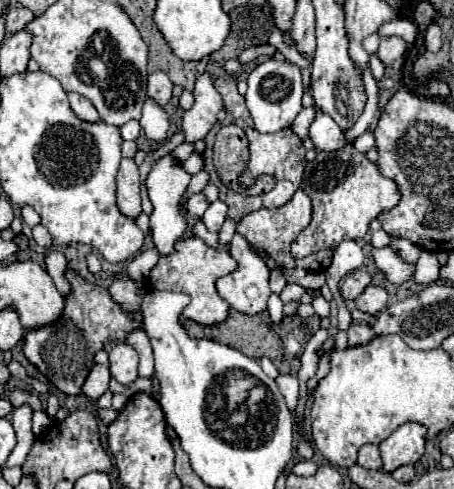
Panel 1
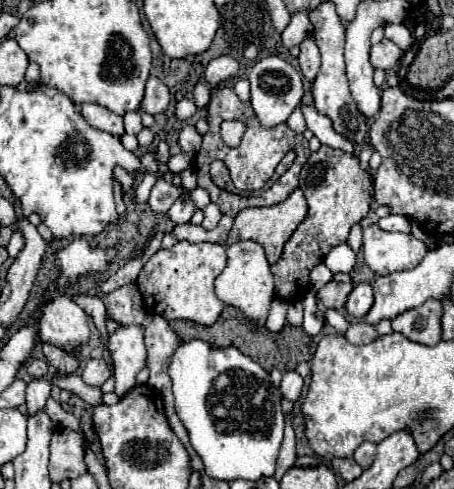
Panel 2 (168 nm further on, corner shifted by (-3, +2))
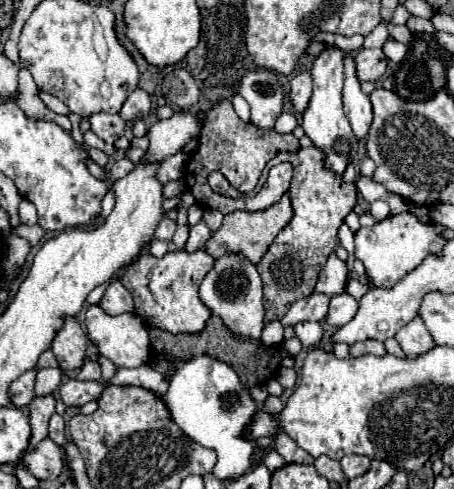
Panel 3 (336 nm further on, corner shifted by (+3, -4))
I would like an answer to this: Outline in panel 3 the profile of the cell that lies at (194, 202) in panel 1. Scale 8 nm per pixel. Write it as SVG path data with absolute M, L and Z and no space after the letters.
M165 216L161 222L159 222L159 226L157 226L157 230L155 230L155 238L159 238L159 240L171 240L171 236L173 236L173 232L175 232L175 228L177 228L177 222L173 220L173 218L169 218L169 216Z

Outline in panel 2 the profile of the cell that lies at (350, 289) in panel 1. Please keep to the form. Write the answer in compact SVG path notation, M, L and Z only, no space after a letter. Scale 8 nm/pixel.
M329 282L325 284L321 290L317 290L315 298L319 302L323 302L327 308L333 308L333 310L343 310L345 306L345 300L347 300L347 294L353 290L353 284L345 284L345 282Z

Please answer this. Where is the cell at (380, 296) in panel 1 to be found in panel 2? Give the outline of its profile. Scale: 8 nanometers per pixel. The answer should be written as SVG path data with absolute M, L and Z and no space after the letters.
M357 284L345 302L345 312L353 318L363 318L363 314L367 314L367 310L371 308L371 302L373 302L371 284Z

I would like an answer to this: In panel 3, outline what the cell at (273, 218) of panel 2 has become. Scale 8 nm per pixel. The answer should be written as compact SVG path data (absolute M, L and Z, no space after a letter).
M287 194L267 210L259 210L259 212L237 210L237 212L231 212L231 214L225 216L223 226L207 240L205 250L213 258L221 258L227 252L241 252L253 264L257 264L261 260L261 256L265 256L265 252L269 250L269 244L273 244L275 236L281 232L281 228L285 228L285 224L289 224L291 218L293 218L293 206L291 206L291 200L289 200Z

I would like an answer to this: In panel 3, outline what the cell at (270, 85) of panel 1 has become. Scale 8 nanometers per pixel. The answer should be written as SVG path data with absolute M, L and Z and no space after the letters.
M253 70L241 78L239 94L251 106L251 122L257 128L273 128L283 112L285 88L275 72Z

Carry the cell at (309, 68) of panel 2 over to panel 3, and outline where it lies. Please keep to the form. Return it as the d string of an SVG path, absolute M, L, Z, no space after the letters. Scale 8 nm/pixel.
M301 70L299 74L295 74L291 78L291 104L295 106L297 112L303 112L309 104L311 98L311 90L313 90L313 78L309 70Z

